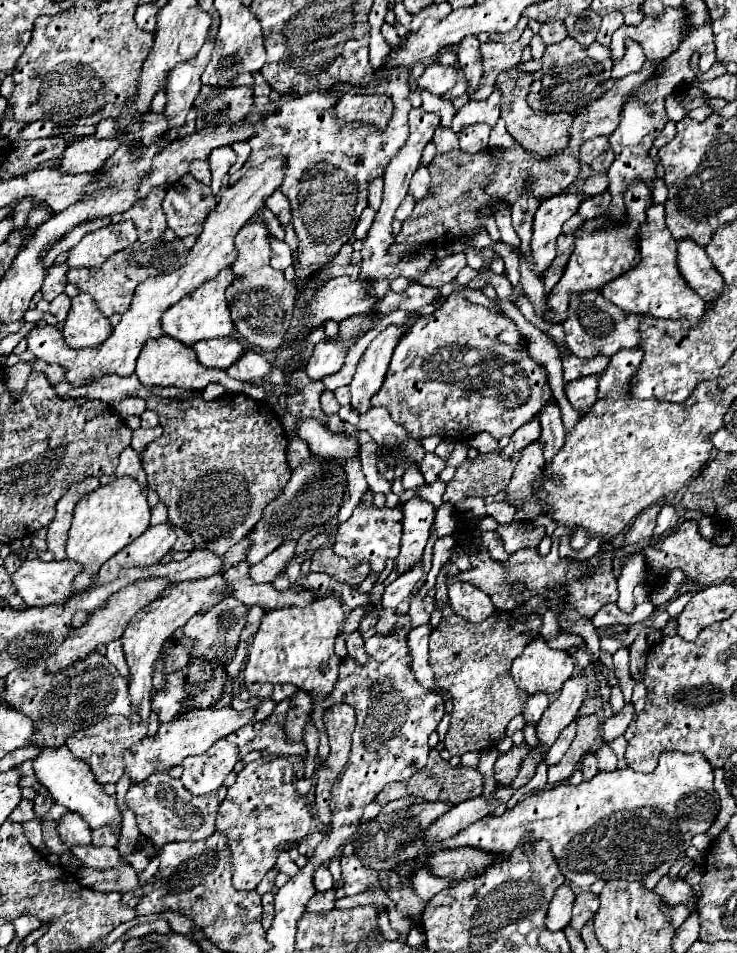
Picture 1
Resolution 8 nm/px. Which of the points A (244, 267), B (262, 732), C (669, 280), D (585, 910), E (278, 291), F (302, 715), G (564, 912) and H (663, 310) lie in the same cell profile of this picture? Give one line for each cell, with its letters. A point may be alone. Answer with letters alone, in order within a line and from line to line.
A E
B
C H
D
F
G

